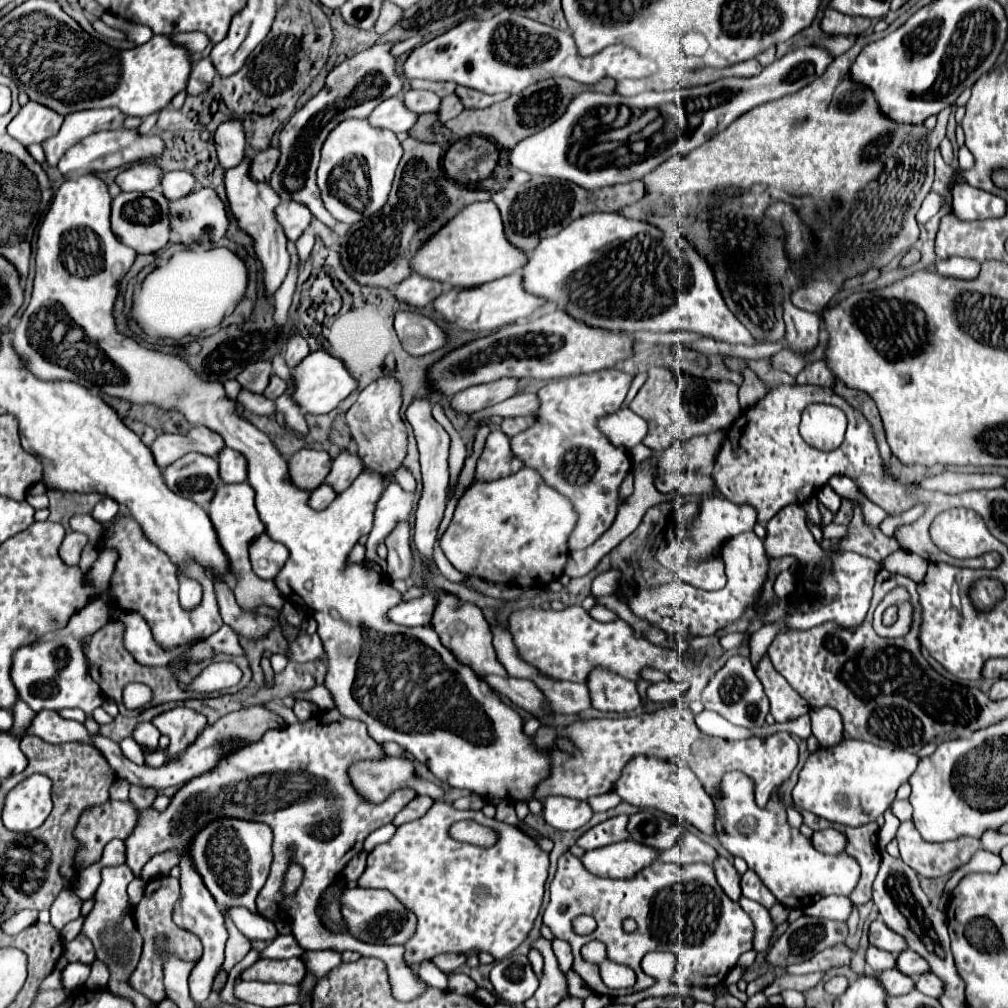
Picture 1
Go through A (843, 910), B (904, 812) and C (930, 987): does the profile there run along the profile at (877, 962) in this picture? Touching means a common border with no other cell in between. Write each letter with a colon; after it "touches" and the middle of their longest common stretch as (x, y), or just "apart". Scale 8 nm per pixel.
A: apart
B: apart
C: apart

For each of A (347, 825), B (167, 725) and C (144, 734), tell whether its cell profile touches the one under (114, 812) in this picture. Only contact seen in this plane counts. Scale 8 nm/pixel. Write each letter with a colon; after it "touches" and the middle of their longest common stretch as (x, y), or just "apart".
A: touches (134, 827)
B: apart
C: apart

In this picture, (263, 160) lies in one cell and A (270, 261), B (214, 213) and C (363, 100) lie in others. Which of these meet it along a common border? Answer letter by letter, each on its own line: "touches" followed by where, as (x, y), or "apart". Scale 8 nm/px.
A: touches (250, 173)
B: apart
C: touches (276, 164)

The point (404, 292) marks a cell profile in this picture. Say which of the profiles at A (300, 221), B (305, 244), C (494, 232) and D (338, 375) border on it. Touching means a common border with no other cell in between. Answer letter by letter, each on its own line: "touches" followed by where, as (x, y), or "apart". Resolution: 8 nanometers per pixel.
A: apart
B: apart
C: touches (428, 276)
D: apart

